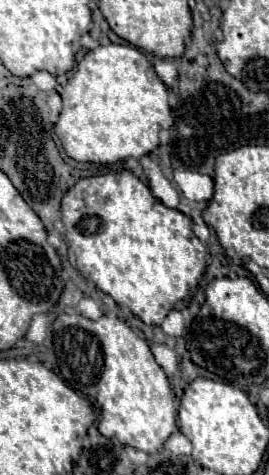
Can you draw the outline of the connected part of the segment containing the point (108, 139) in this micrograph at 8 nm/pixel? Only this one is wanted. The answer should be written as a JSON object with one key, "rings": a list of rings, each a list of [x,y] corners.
{"rings":[[[107,44],[89,50],[77,64],[77,70],[69,78],[67,86],[61,90],[61,98],[63,110],[55,122],[55,134],[61,140],[67,156],[77,162],[115,164],[127,158],[141,160],[159,146],[159,132],[163,128],[171,128],[173,124],[173,116],[167,104],[167,86],[157,78],[151,62],[129,44]]]}

